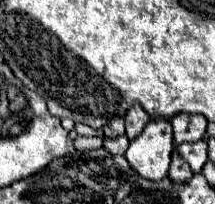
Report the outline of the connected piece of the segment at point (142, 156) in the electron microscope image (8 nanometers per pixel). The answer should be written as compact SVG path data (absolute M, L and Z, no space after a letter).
M149 120L143 132L131 140L125 158L139 176L161 180L167 176L173 152L173 130L169 120Z

